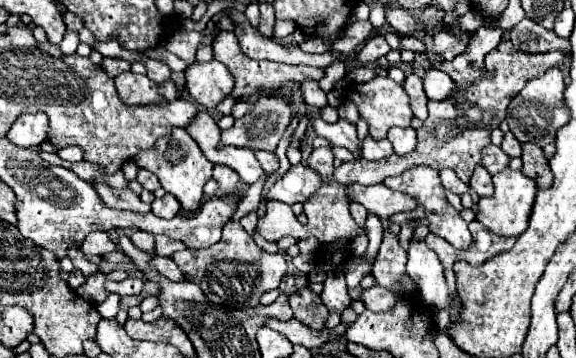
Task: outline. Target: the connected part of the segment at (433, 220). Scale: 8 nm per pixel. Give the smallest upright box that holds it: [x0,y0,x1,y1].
[384,165,472,249]

